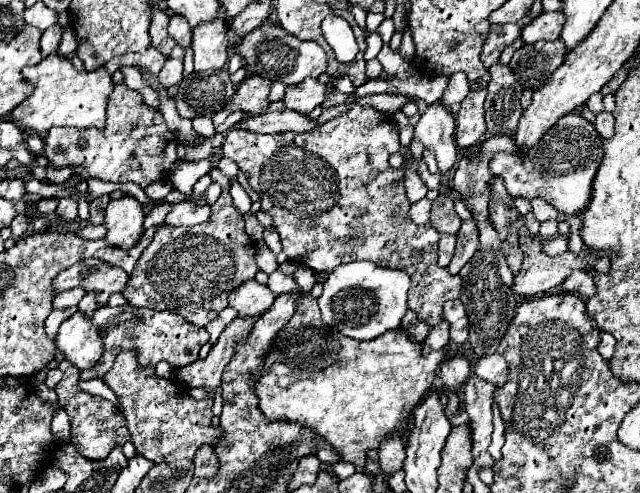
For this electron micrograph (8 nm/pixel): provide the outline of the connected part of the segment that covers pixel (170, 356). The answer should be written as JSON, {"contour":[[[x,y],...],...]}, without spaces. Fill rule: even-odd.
{"contour":[[[104,305],[104,307],[100,307],[94,313],[92,321],[102,331],[104,357],[92,369],[84,371],[82,379],[104,377],[106,371],[112,367],[116,355],[120,351],[126,351],[126,349],[136,349],[138,351],[138,355],[142,359],[142,367],[156,365],[162,359],[166,359],[174,367],[182,367],[182,365],[188,365],[188,363],[196,361],[200,347],[210,341],[206,329],[196,327],[196,325],[180,319],[176,313],[168,313],[168,311],[138,309],[138,307],[132,307],[132,305],[124,305],[124,307],[108,307],[108,305]]]}

